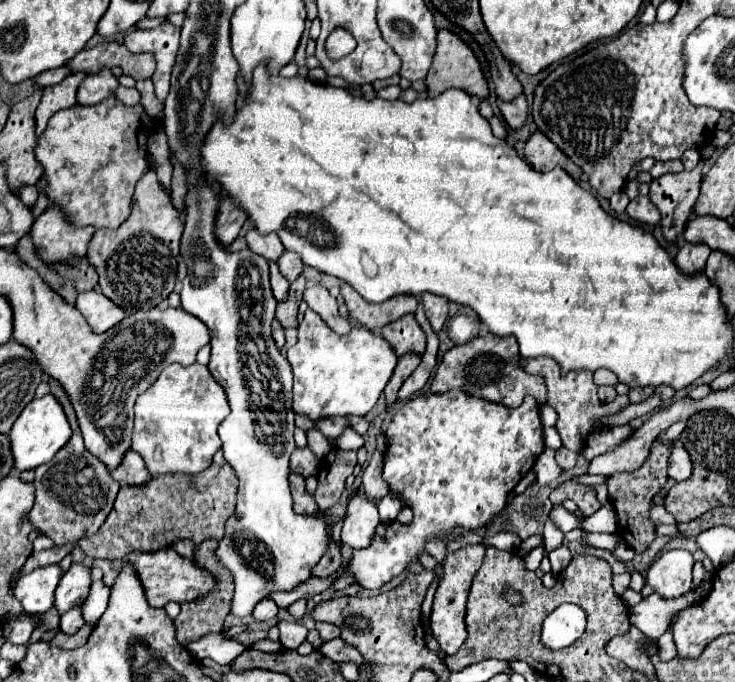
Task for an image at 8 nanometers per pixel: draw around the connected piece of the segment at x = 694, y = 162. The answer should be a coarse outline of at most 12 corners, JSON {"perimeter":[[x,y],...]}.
{"perimeter":[[686,150],[682,164],[686,170],[694,170],[700,162],[698,150]]}

